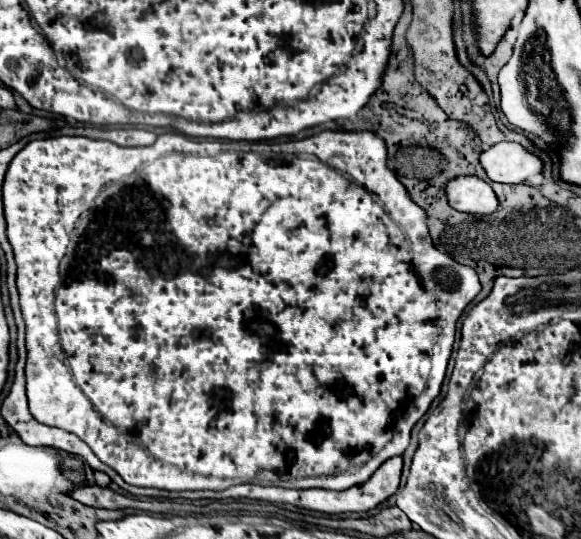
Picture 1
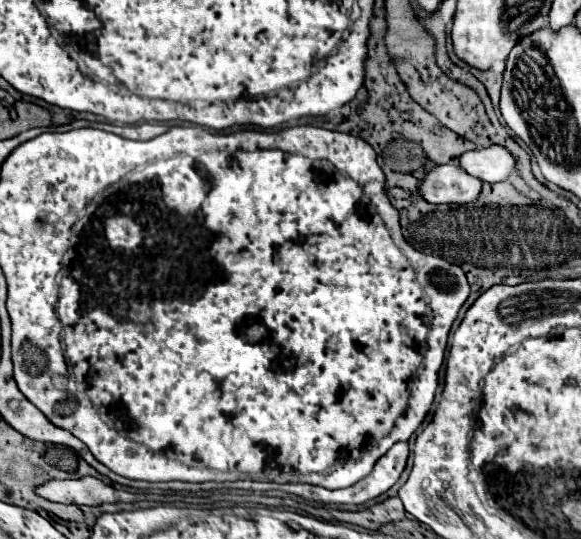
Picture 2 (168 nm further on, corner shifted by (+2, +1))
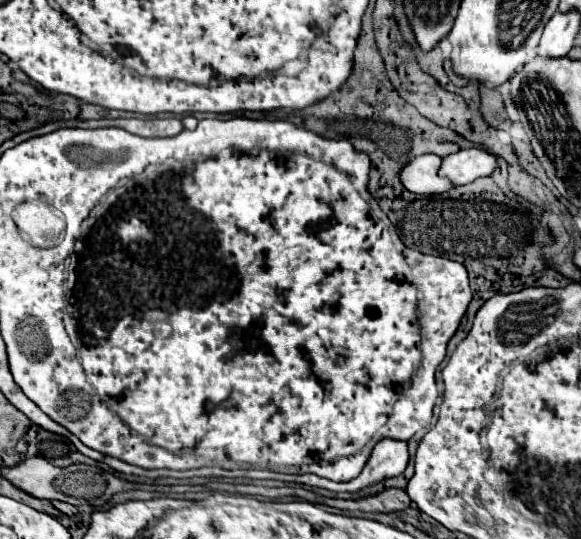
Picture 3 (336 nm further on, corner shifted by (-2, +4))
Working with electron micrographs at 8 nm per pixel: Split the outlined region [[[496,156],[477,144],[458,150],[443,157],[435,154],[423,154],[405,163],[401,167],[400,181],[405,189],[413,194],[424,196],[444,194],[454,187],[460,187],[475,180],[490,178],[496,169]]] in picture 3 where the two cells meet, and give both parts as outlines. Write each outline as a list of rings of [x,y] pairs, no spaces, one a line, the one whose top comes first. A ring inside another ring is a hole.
[[[477,144],[448,154],[442,158],[438,174],[454,187],[460,187],[475,180],[490,178],[496,169],[496,156]]]
[[[423,154],[401,167],[400,181],[413,194],[424,196],[444,194],[454,188],[438,174],[442,159],[435,154]]]

